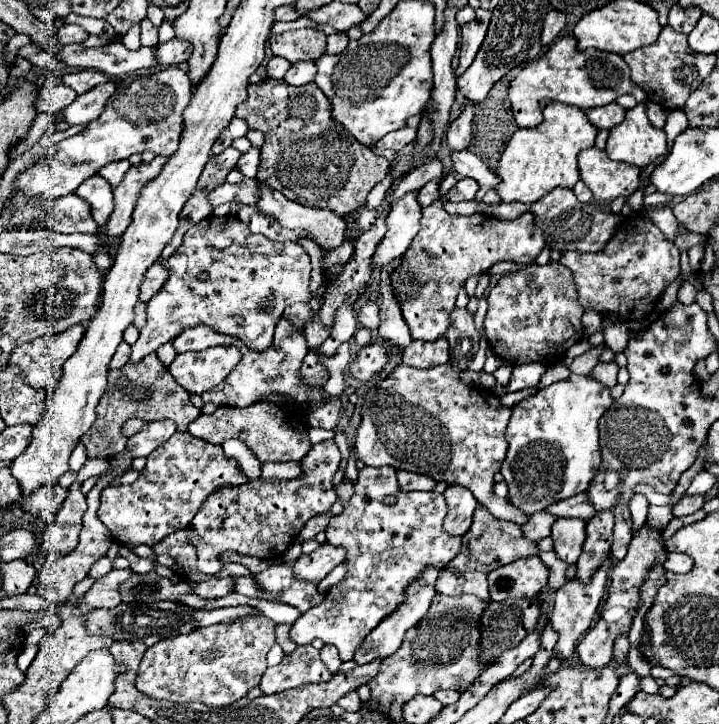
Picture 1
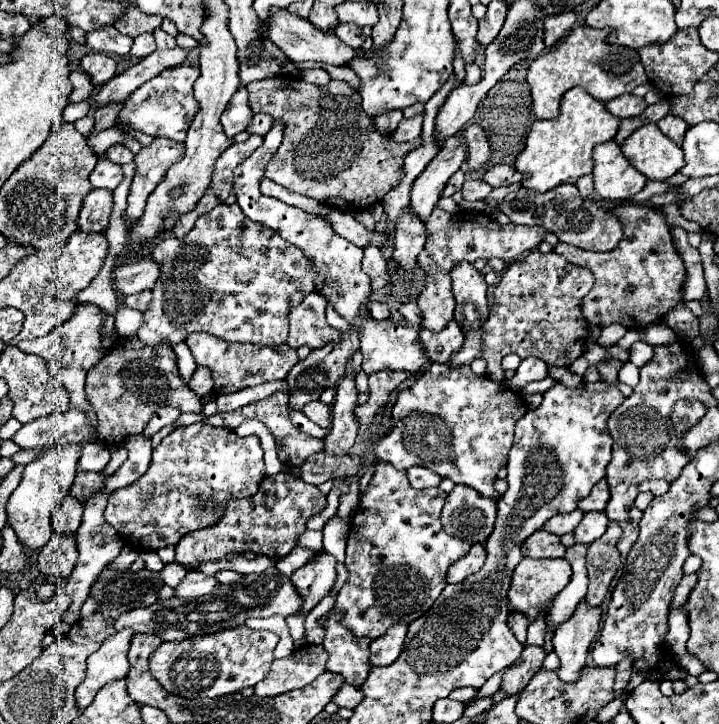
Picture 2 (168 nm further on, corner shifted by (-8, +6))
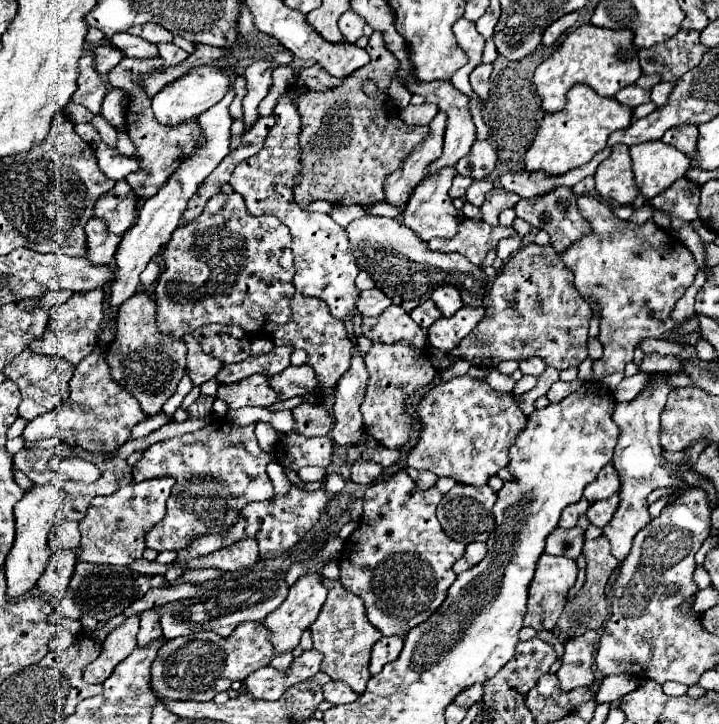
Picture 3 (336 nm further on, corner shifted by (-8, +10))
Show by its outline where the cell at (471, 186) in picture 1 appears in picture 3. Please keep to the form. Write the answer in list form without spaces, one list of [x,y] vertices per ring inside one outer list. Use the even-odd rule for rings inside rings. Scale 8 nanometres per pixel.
[[[473,180],[473,184],[467,188],[465,198],[473,204],[473,206],[481,206],[485,200],[485,194],[493,188],[491,180]]]

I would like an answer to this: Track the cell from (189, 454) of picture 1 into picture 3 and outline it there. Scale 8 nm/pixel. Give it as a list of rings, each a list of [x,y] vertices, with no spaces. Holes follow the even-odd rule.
[[[215,420],[215,422],[209,422],[205,428],[201,428],[197,432],[157,442],[143,452],[143,458],[133,466],[133,482],[143,482],[147,478],[163,478],[163,476],[175,478],[175,486],[173,486],[171,496],[167,500],[165,518],[161,522],[157,522],[145,534],[147,548],[153,548],[157,552],[187,548],[187,544],[195,536],[223,532],[223,530],[231,528],[235,524],[237,516],[239,516],[239,510],[245,504],[255,502],[255,500],[267,500],[267,498],[273,496],[273,484],[271,484],[271,480],[265,472],[265,466],[273,460],[273,456],[259,448],[253,428],[255,426],[235,428],[235,424]]]

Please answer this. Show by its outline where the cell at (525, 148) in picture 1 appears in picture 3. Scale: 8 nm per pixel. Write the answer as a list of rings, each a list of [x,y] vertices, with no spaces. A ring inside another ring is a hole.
[[[575,84],[567,94],[567,106],[555,114],[545,114],[531,148],[525,154],[525,170],[543,170],[547,176],[563,176],[573,168],[587,164],[599,154],[615,130],[631,124],[633,110],[615,98],[603,98],[587,84]]]

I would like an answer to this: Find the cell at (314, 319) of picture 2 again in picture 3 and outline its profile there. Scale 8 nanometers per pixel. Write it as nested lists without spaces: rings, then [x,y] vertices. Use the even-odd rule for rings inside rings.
[[[295,294],[291,300],[291,320],[285,326],[279,326],[271,340],[275,346],[293,346],[293,348],[303,348],[309,354],[307,364],[313,366],[317,378],[319,378],[319,390],[323,394],[331,394],[337,384],[337,380],[343,376],[343,372],[349,368],[351,362],[351,352],[353,352],[353,344],[345,332],[343,322],[335,320],[327,308],[327,304],[319,298],[313,296],[303,296],[303,294]]]

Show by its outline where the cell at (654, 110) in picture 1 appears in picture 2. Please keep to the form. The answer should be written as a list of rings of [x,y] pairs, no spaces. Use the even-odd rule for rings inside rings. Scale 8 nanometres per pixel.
[[[667,114],[663,120],[659,120],[657,122],[657,126],[659,126],[659,130],[667,136],[667,138],[671,138],[675,144],[683,144],[683,136],[685,136],[685,132],[687,132],[687,124],[683,122],[683,120],[679,120],[677,116],[671,116],[671,114]]]

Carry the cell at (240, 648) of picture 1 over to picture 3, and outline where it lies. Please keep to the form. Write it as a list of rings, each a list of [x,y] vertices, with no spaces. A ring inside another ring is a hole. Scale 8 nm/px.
[[[247,622],[247,624],[239,624],[227,638],[221,638],[215,632],[197,632],[167,640],[159,648],[157,658],[151,664],[151,688],[157,690],[157,694],[167,700],[191,700],[191,698],[213,700],[217,692],[227,690],[235,680],[243,682],[251,672],[269,666],[273,656],[273,644],[269,640],[269,634],[271,632],[267,632],[267,626],[263,626],[261,622]]]

